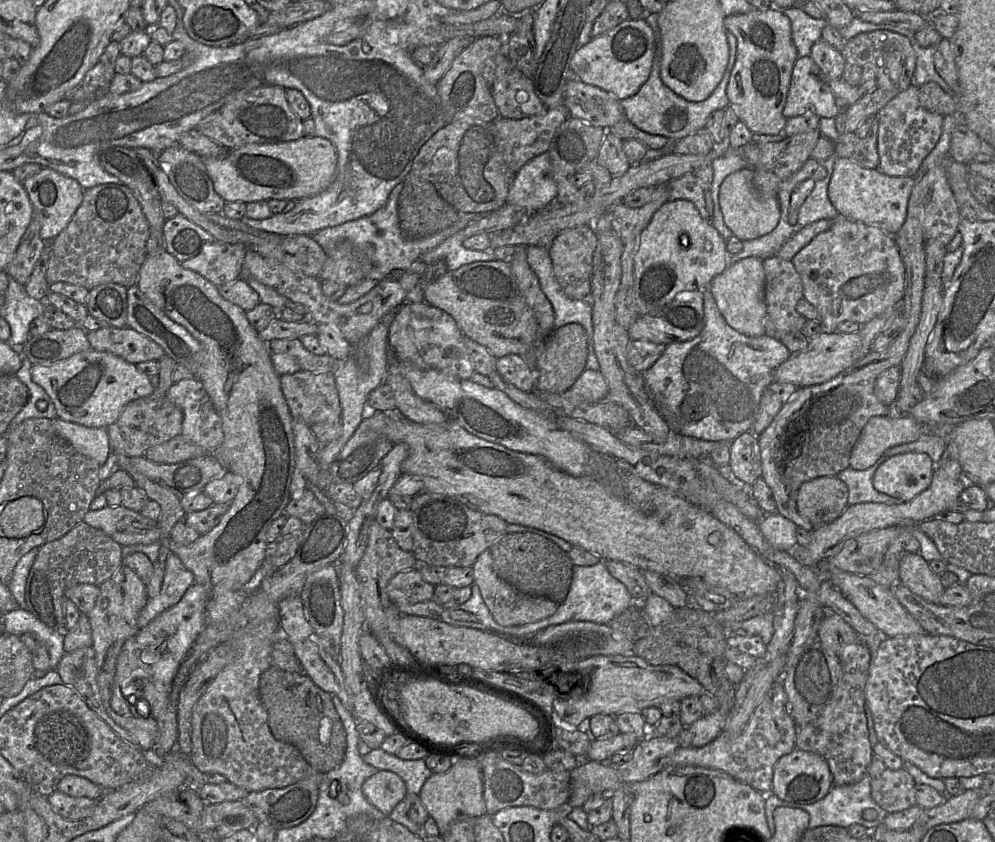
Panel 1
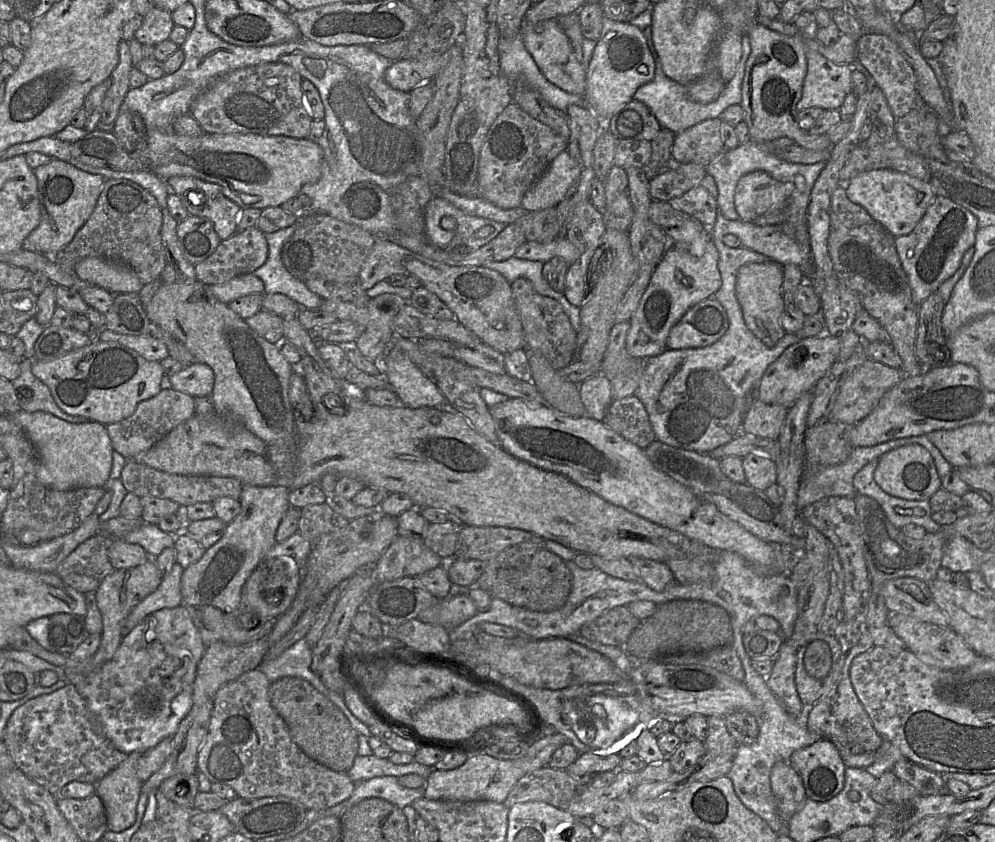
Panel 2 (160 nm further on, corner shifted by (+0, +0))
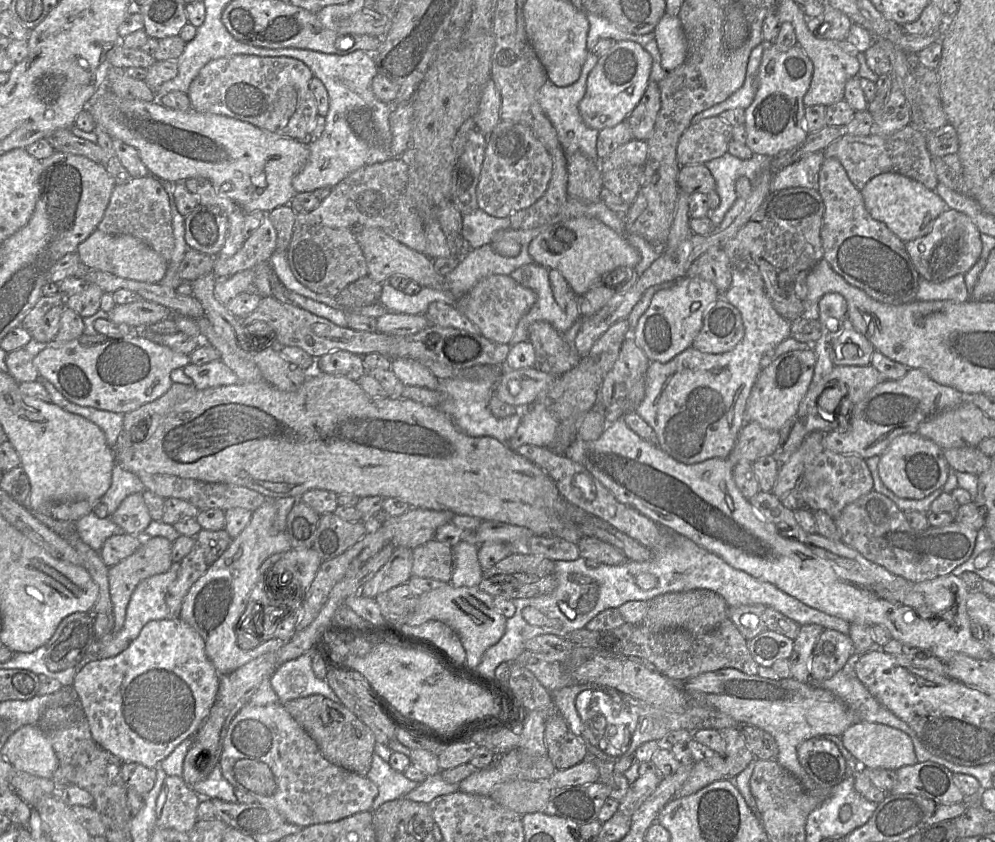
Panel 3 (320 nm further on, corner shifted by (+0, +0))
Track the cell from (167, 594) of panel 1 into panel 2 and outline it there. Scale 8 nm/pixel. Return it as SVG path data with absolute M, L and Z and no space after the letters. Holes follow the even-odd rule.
M176 562L158 588L132 609L124 622L122 637L128 635L148 615L161 609L175 608L182 604L181 579L183 572L184 568Z

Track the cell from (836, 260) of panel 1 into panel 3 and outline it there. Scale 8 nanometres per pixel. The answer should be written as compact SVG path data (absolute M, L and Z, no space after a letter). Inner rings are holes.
M844 319L843 328L832 345L834 366L867 366L875 348L867 338L859 333L850 319Z

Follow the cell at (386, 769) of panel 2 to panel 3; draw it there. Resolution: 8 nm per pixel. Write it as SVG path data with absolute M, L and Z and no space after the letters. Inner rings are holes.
M376 753L372 756L371 768L366 777L378 787L378 795L373 802L371 811L375 811L385 802L405 797L419 784L409 780L404 773L394 770Z

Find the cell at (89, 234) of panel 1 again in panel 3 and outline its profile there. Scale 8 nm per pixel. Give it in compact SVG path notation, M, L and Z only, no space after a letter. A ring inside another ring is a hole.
M149 174L146 177L133 178L128 183L116 185L97 230L110 235L131 235L140 239L169 263L172 259L174 236L169 195L163 183Z

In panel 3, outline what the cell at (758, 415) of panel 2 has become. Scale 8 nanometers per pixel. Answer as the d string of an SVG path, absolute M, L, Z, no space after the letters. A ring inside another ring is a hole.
M746 421L728 458L734 465L740 461L753 463L773 455L779 441L779 431L765 429L754 421Z

